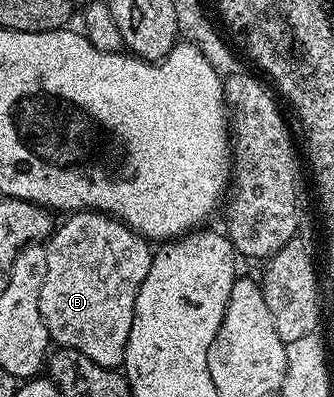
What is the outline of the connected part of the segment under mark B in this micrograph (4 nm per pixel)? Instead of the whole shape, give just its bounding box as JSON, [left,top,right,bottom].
[40,211,154,369]

